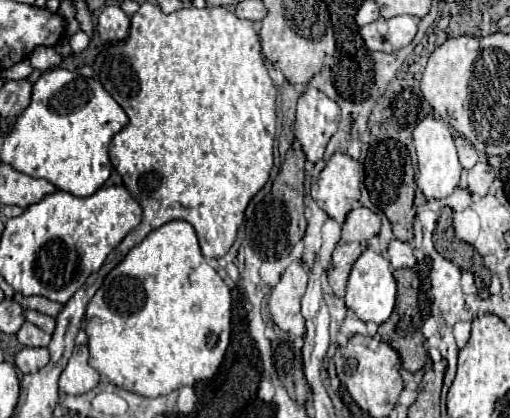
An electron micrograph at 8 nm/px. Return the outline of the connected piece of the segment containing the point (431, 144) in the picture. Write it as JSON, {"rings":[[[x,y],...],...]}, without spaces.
{"rings":[[[424,118],[418,122],[414,130],[414,144],[418,152],[418,188],[428,200],[442,200],[448,198],[460,186],[462,166],[456,156],[454,138],[450,128],[440,118]]]}

